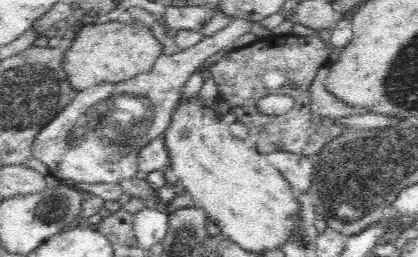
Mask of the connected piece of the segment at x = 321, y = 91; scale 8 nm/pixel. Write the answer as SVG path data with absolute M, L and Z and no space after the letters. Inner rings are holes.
M328 61L316 75L314 82L310 87L311 94L311 112L321 118L340 118L346 115L361 115L368 113L369 110L365 108L356 108L355 106L348 106L340 102L331 92L326 88L326 81L330 74L331 67L334 62Z

